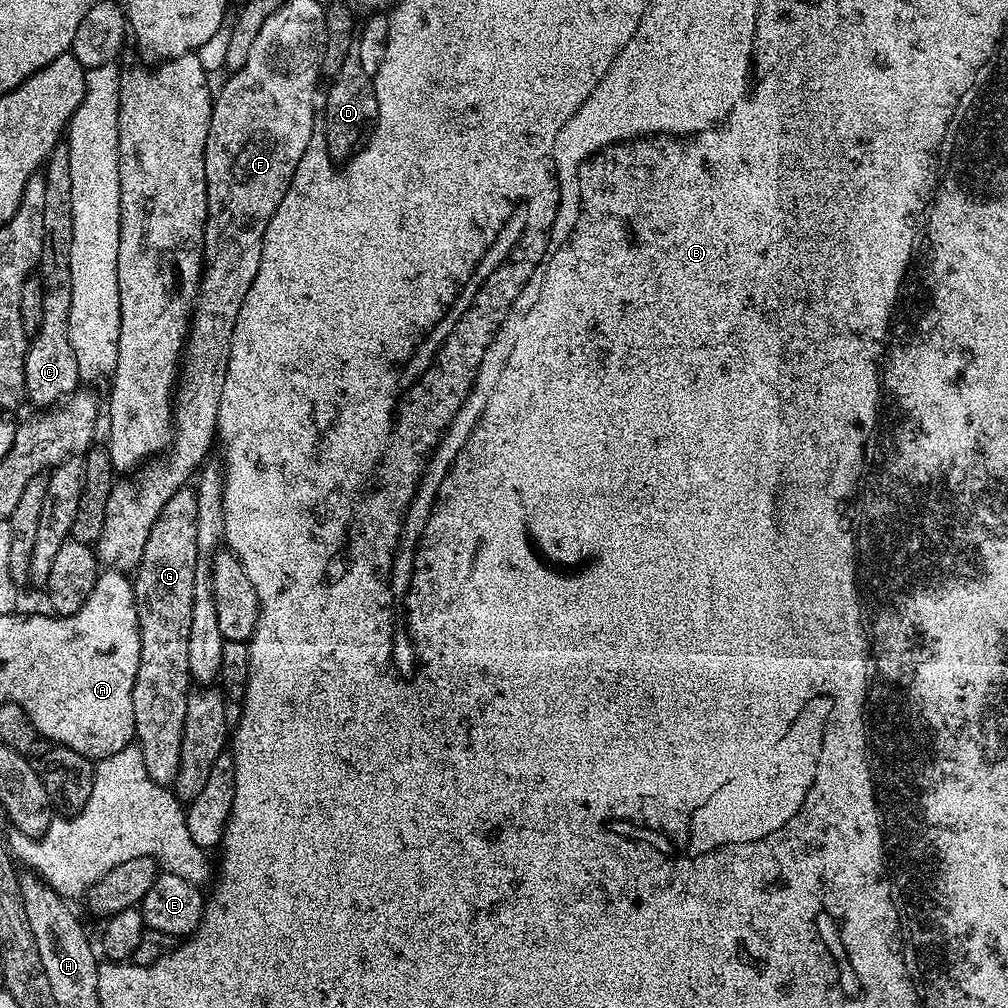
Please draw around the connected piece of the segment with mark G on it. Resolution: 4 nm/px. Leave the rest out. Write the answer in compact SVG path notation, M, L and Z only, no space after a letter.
M191 487L179 488L162 506L150 538L142 550L142 558L134 572L134 595L140 627L140 657L132 687L132 705L136 723L135 747L140 749L149 781L168 786L178 774L182 754L182 730L186 722L186 702L190 691L190 610L194 610L194 570L198 559L198 502Z

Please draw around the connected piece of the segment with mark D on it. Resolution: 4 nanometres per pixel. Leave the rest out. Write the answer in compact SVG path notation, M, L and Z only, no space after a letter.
M355 50L349 53L330 82L332 85L328 88L328 97L325 100L323 97L322 100L322 139L329 157L333 161L342 162L349 159L357 147L365 143L366 137L375 128L378 98L374 77L362 70L361 59Z

